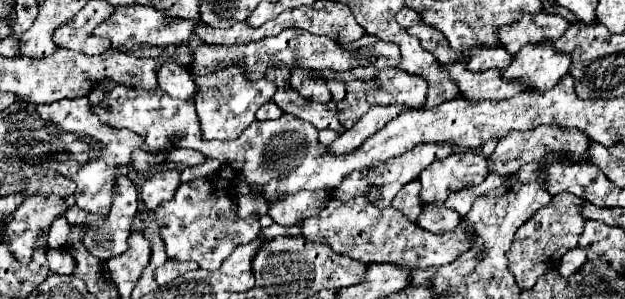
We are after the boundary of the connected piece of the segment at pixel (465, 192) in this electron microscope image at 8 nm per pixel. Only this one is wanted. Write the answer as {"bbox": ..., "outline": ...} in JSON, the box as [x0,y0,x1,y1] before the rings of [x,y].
{"bbox":[445,176,505,217],"outline":[[[491,176],[491,178],[487,178],[485,182],[481,182],[477,186],[470,186],[451,193],[445,201],[445,205],[455,210],[461,217],[465,217],[477,197],[489,192],[489,190],[493,190],[493,188],[497,188],[497,186],[501,186],[503,182],[505,182],[503,176],[501,178],[497,176],[497,180],[493,180],[493,176]]]}

